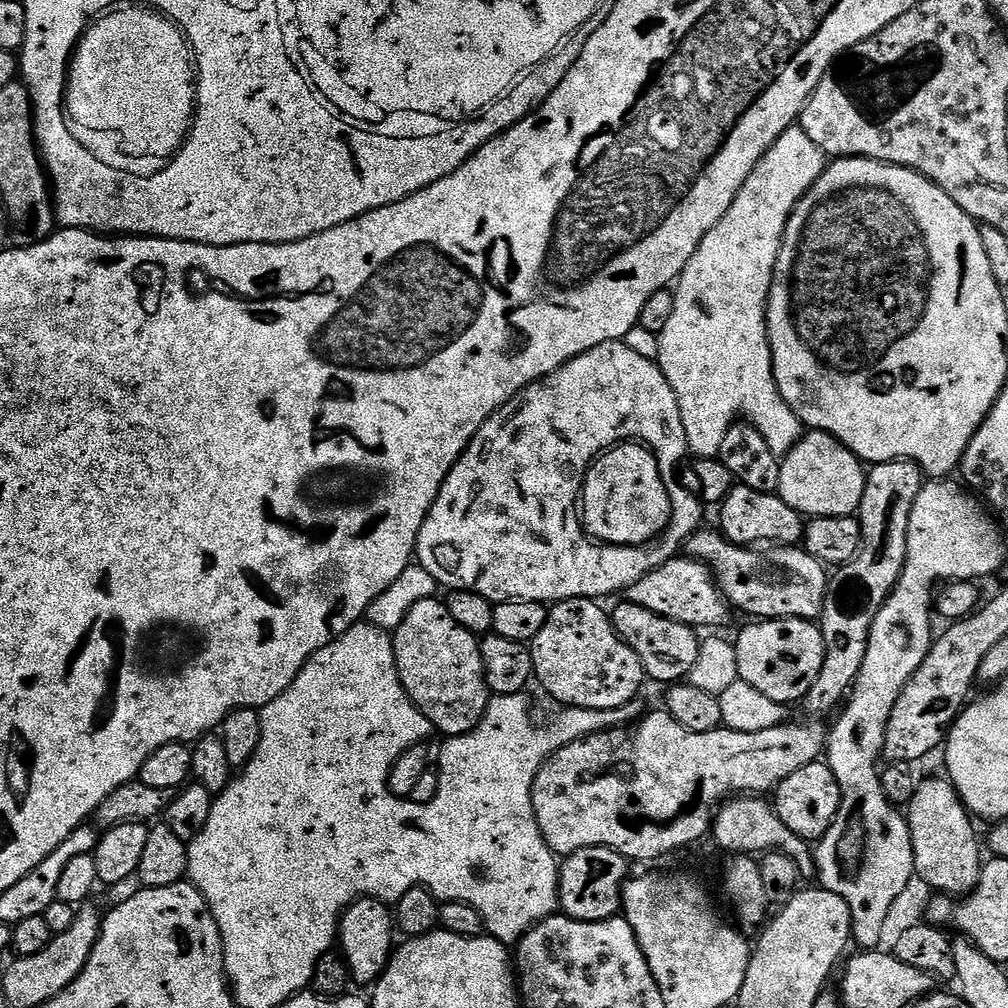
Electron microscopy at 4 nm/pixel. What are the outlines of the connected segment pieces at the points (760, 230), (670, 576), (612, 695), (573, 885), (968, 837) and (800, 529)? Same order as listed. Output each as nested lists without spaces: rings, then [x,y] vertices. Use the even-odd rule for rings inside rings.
[[[799,126],[786,129],[774,146],[766,150],[758,166],[750,170],[750,178],[742,182],[738,198],[734,198],[722,222],[718,222],[718,226],[702,238],[698,250],[674,285],[674,314],[670,322],[666,322],[666,330],[658,333],[658,363],[662,374],[666,374],[666,382],[670,382],[670,390],[674,390],[674,398],[678,398],[682,430],[686,430],[688,451],[693,457],[719,457],[726,430],[739,420],[752,424],[758,434],[766,438],[766,446],[770,446],[772,453],[781,458],[794,450],[806,431],[798,414],[786,406],[774,382],[772,351],[768,341],[768,295],[790,214],[818,182],[825,167],[824,151],[810,142],[810,134],[803,132]]]
[[[677,558],[668,560],[658,570],[646,574],[634,582],[622,594],[623,599],[634,606],[642,606],[642,610],[650,610],[650,614],[658,614],[662,618],[670,618],[670,622],[678,622],[687,628],[703,630],[720,630],[728,620],[730,605],[716,585],[716,576],[712,569],[700,560]]]
[[[562,600],[558,604],[551,605],[548,617],[546,618],[546,626],[542,626],[542,630],[538,630],[538,638],[534,638],[530,645],[532,650],[532,670],[535,679],[540,680],[540,684],[553,696],[560,706],[567,706],[570,708],[589,708],[590,710],[614,710],[618,706],[626,706],[626,702],[637,699],[641,695],[640,687],[646,684],[646,677],[644,675],[644,667],[642,662],[638,662],[638,654],[634,654],[627,646],[618,638],[614,639],[612,630],[612,621],[607,611],[603,612],[600,609],[601,605],[594,600]],[[613,640],[612,648],[608,648],[604,652],[604,660],[592,661],[596,656],[596,651],[599,650],[600,644],[608,644]]]
[[[580,848],[577,852],[571,852],[569,856],[563,857],[560,864],[560,908],[563,915],[582,922],[613,919],[621,911],[624,883],[630,876],[628,867],[630,864],[626,857],[612,848]]]
[[[921,779],[914,790],[914,798],[910,798],[906,806],[906,819],[914,846],[915,875],[921,876],[936,894],[963,898],[972,893],[982,867],[982,840],[976,837],[973,817],[960,801],[951,780]]]
[[[736,484],[718,505],[719,531],[732,544],[745,546],[796,546],[804,539],[805,517],[795,512],[779,494],[750,490],[750,486]]]

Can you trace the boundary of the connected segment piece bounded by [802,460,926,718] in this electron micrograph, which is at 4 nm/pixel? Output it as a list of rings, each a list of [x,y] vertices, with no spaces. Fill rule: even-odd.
[[[891,460],[885,464],[873,464],[867,469],[858,513],[860,549],[849,564],[839,565],[831,573],[824,608],[820,611],[818,623],[824,639],[822,674],[818,674],[814,686],[802,701],[802,707],[816,715],[813,717],[820,718],[831,708],[839,709],[860,676],[870,626],[874,626],[878,610],[882,610],[904,569],[910,510],[914,510],[914,498],[918,498],[925,483],[924,473],[911,460]]]

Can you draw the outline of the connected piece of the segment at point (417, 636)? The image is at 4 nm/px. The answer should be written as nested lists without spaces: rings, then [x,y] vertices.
[[[440,598],[418,602],[391,637],[398,678],[433,729],[445,732],[448,738],[474,731],[486,714],[490,699],[478,637],[454,622],[447,603]]]

